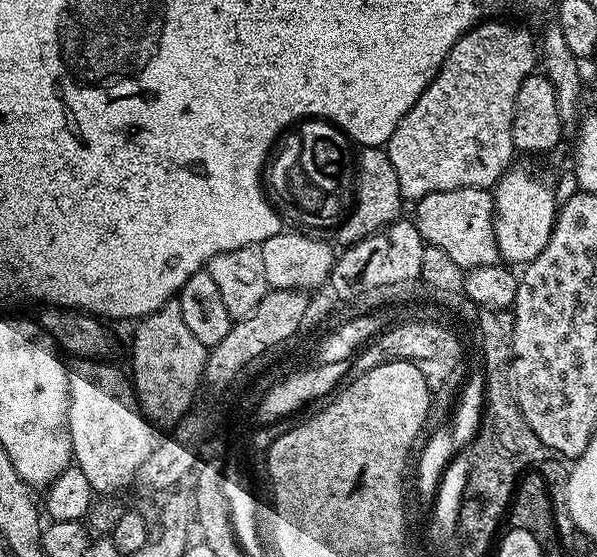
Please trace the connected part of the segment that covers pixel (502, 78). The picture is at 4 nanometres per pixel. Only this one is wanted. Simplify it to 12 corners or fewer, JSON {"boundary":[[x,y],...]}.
{"boundary":[[528,29],[465,32],[384,145],[403,201],[493,189]]}

